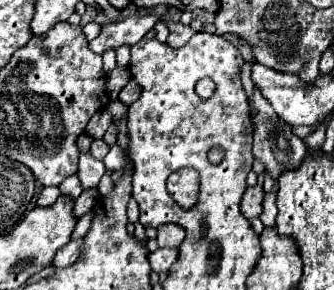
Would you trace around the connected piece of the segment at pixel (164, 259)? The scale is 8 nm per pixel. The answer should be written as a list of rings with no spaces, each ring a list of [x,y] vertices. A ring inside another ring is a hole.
[[[158,248],[158,250],[150,252],[148,262],[150,262],[152,270],[168,272],[170,266],[176,262],[176,258],[178,258],[178,250],[176,248]]]

